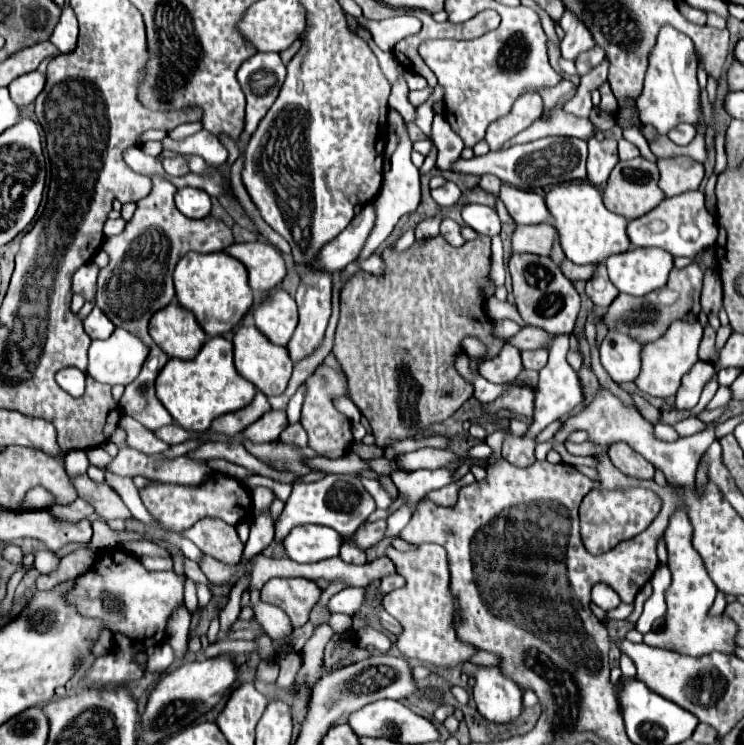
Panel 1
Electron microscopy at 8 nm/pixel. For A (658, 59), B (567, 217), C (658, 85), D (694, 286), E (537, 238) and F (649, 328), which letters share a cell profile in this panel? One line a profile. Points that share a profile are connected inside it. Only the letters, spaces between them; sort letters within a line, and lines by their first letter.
A C
B
D F
E

